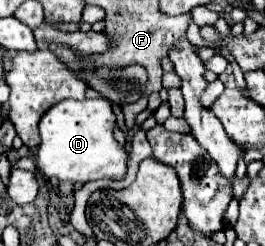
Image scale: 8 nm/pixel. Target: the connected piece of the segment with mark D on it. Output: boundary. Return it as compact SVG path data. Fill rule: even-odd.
M62 100L52 106L40 120L40 146L36 166L50 182L80 182L86 184L98 178L122 180L126 174L126 150L114 140L112 126L116 116L108 100Z

